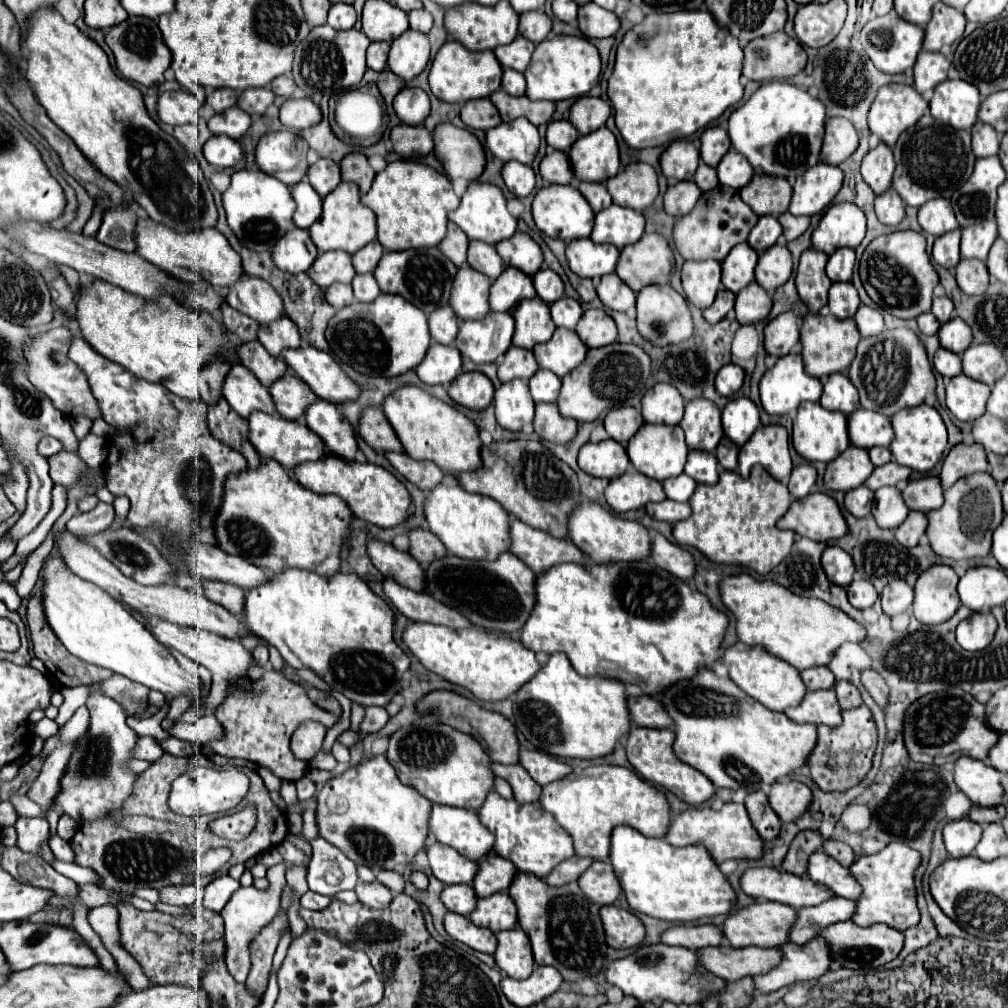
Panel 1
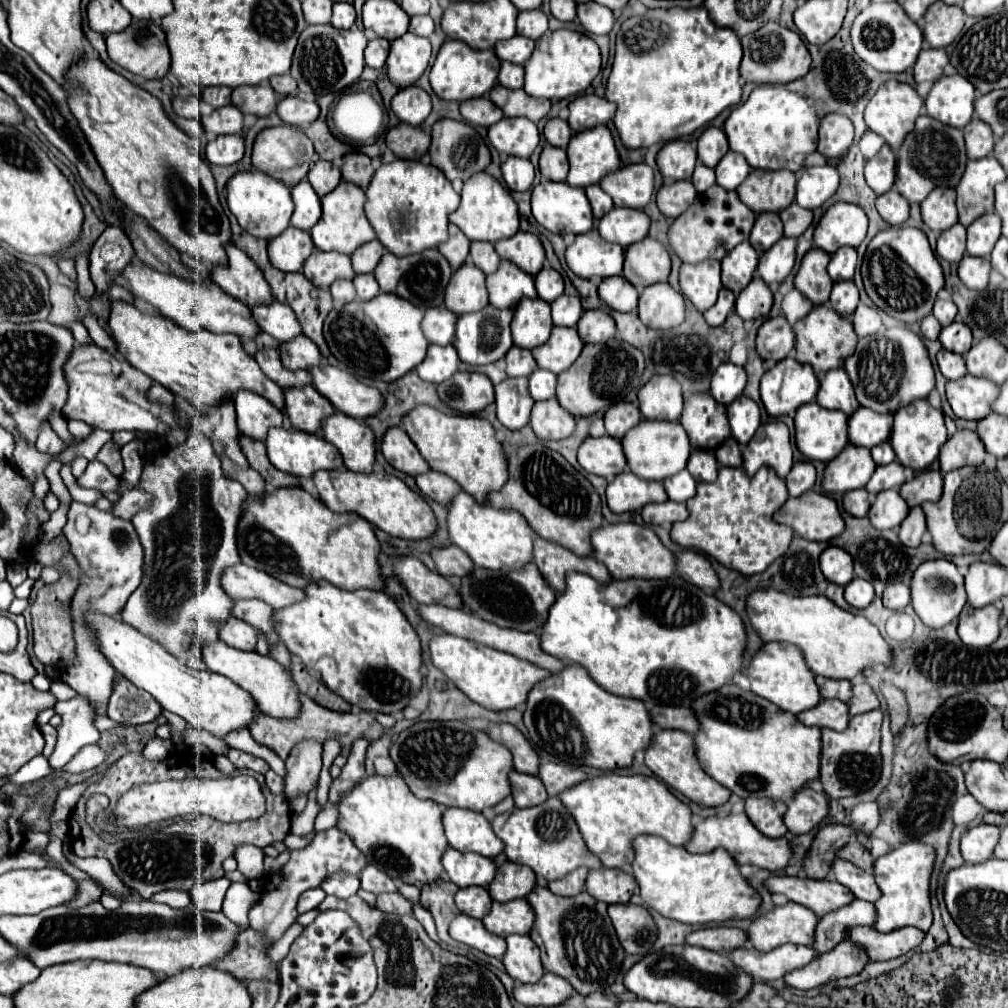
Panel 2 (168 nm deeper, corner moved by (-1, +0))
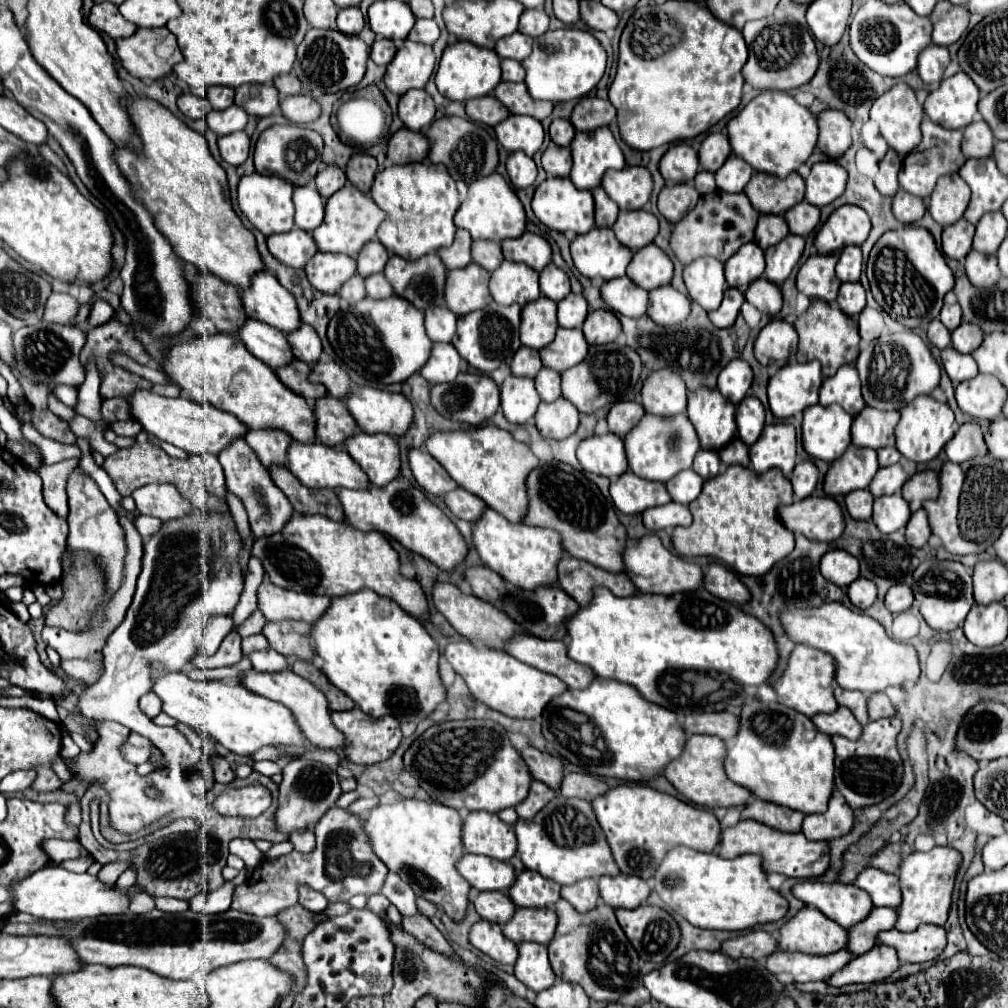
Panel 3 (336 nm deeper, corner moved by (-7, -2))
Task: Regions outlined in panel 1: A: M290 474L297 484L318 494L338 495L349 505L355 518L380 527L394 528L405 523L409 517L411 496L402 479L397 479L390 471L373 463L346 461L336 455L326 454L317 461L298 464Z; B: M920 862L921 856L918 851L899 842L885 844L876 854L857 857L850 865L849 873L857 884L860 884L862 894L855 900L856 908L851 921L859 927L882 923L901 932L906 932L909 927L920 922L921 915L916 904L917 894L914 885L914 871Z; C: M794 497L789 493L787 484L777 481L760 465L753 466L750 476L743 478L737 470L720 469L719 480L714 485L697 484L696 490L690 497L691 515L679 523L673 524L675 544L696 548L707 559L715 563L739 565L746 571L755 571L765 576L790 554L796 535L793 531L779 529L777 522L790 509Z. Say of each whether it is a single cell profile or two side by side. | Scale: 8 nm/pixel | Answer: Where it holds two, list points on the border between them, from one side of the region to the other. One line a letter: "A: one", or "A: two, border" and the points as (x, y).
A: one
B: one
C: one

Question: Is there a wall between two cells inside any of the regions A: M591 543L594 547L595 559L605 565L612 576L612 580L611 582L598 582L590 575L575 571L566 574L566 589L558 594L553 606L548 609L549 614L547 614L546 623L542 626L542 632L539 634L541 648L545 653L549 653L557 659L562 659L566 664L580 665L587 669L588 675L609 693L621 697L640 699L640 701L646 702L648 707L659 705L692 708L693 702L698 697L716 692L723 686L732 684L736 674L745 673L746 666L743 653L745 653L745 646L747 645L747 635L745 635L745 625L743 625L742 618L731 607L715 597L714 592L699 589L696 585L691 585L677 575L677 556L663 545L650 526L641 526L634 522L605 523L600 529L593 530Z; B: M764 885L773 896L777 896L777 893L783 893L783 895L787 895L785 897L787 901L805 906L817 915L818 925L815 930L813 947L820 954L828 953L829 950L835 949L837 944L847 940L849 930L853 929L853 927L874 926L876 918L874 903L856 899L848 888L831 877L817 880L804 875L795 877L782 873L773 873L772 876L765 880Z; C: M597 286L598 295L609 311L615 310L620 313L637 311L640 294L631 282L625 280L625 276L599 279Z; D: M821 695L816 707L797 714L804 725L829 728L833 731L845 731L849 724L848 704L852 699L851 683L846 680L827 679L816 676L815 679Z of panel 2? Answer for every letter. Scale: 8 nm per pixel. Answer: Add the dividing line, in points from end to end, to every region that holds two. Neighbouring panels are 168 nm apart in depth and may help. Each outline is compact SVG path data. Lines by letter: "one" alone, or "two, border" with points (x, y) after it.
A: two, border (675, 574), (665, 579), (626, 577), (624, 579), (612, 580)
B: two, border (855, 898), (836, 908), (818, 918)
C: one
D: two, border (822, 699), (838, 698), (847, 704)

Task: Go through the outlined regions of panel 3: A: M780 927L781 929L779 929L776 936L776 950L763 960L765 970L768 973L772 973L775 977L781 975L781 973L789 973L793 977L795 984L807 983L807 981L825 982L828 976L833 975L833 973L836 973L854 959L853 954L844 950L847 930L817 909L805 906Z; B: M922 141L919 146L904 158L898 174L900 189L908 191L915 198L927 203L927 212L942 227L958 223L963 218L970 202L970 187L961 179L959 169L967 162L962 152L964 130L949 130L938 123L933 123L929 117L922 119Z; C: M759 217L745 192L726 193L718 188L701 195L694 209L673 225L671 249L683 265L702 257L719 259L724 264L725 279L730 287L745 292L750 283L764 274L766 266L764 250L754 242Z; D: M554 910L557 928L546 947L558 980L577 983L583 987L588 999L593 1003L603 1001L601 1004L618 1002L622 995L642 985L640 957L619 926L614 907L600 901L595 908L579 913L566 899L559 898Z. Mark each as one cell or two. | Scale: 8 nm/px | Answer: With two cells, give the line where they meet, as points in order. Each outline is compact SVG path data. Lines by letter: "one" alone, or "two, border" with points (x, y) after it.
A: two, border (776, 948), (791, 951), (800, 950), (813, 954), (826, 954), (841, 948), (843, 949)
B: two, border (957, 173), (945, 174), (940, 177), (934, 185), (927, 202)
C: two, border (753, 241), (751, 240), (743, 244), (723, 263)
D: one

